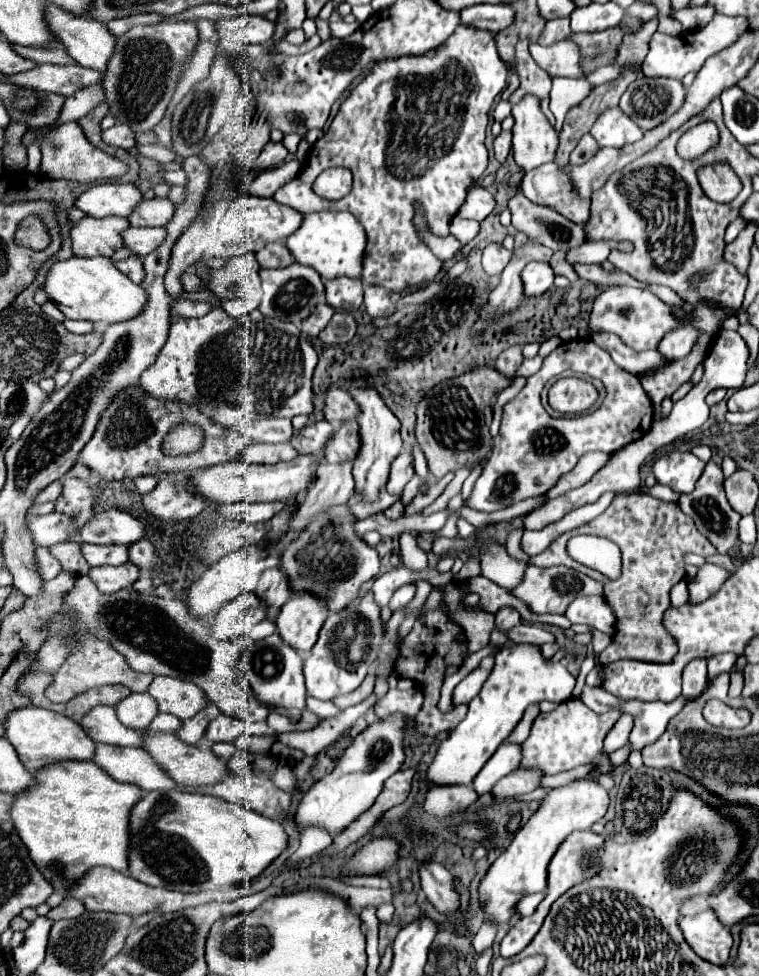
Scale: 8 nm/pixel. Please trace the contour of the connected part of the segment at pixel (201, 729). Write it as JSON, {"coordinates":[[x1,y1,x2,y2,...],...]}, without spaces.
{"coordinates":[[216,704,206,706,204,710,200,710,200,714,196,714,196,716,192,716,192,718,182,722,182,726,174,732,176,738,180,738,186,744,198,744,204,738,210,720,216,718,218,714,220,714,220,710,218,710]]}

